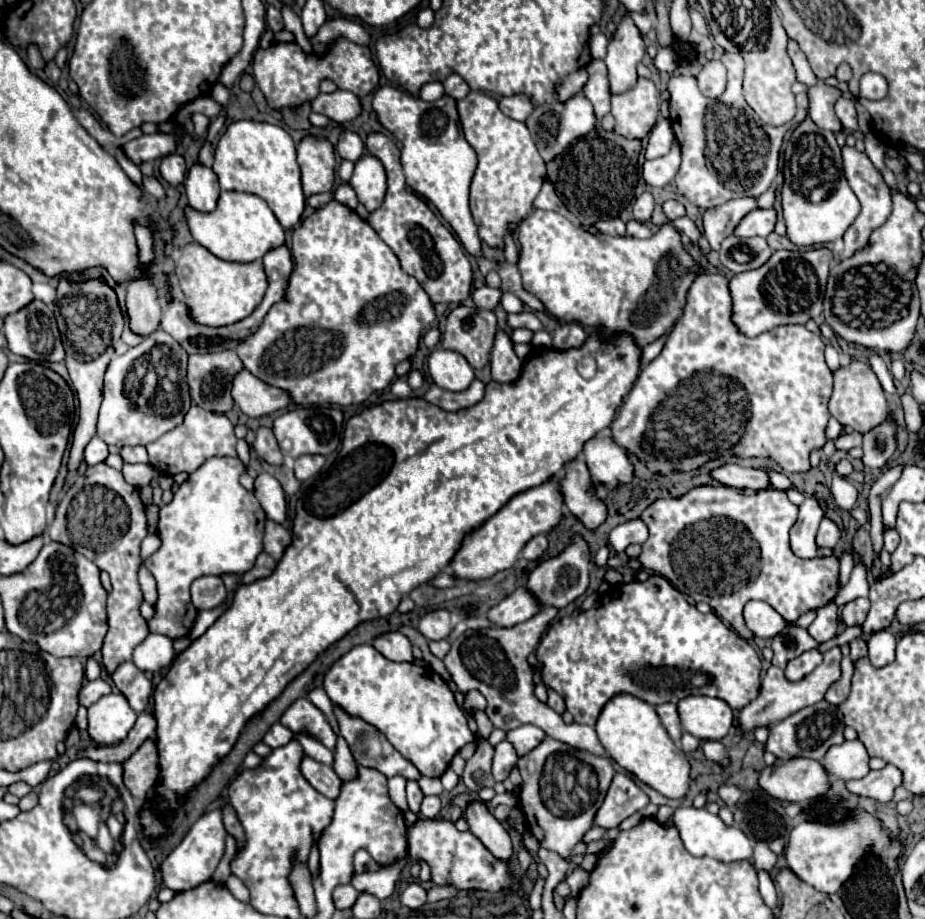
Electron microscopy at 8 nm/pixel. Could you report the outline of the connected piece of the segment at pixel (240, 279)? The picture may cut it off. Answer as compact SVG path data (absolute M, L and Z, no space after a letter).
M189 243L183 247L175 265L175 275L185 295L185 301L191 307L193 319L211 327L231 325L249 317L267 291L267 275L259 261L223 261L199 243Z

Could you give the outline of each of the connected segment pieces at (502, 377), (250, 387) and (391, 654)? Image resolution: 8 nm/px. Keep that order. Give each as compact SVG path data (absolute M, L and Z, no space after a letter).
M497 331L491 351L491 375L497 383L511 383L519 377L521 361L515 355L513 341L505 331Z
M243 369L233 383L233 399L247 417L263 417L291 405L287 391L263 383L247 369Z
M399 631L395 633L385 633L381 637L377 637L373 641L373 647L383 655L387 657L389 661L407 661L411 663L413 661L413 653L411 653L411 643L405 635L401 635Z

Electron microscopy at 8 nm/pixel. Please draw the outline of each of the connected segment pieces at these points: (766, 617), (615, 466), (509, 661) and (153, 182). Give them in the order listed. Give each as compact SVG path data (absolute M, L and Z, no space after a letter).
M763 601L747 603L747 607L743 609L743 619L747 627L755 633L755 637L763 637L763 639L775 637L779 631L787 627L787 623L783 623L783 617Z
M611 435L591 437L581 453L591 471L591 477L603 483L607 489L627 485L633 479L633 467L625 451L615 443Z
M539 611L529 621L519 623L509 629L487 627L481 631L465 631L461 637L451 641L451 651L443 659L445 667L451 673L451 679L457 683L461 693L463 693L463 689L477 689L483 693L483 697L489 703L485 713L487 713L489 721L493 723L493 727L511 731L519 725L533 723L533 725L541 727L549 737L553 737L561 743L567 743L575 749L583 749L583 751L603 757L607 753L605 753L601 741L597 739L597 733L593 727L579 725L579 723L567 725L559 713L555 713L549 705L541 703L533 695L533 675L531 675L531 667L527 663L527 657L535 651L545 627L549 625L551 619L555 619L555 615L557 615L557 611Z
M143 177L143 187L145 187L145 191L147 191L149 195L153 195L153 197L157 197L157 199L165 195L161 183L159 183L155 177Z

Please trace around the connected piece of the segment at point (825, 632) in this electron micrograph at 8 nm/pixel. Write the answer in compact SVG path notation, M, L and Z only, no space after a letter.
M827 603L827 605L823 605L823 607L817 609L817 617L807 627L807 631L809 631L809 635L813 639L817 639L819 643L823 643L823 641L829 641L831 637L837 635L837 625L839 625L837 605L835 603Z

